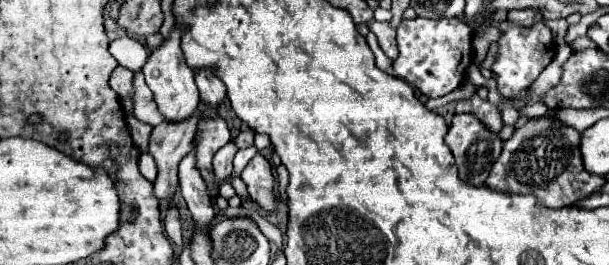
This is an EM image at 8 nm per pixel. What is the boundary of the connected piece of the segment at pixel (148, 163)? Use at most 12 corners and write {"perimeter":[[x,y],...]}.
{"perimeter":[[143,154],[139,170],[147,180],[155,180],[157,166],[151,154]]}

